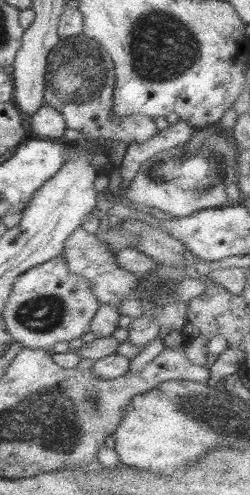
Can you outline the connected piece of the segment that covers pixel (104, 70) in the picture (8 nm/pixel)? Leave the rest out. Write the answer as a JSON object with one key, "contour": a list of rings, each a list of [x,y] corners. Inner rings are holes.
{"contour":[[[84,34],[74,37],[60,38],[58,44],[49,52],[46,68],[46,81],[44,81],[44,105],[52,106],[63,116],[66,126],[80,132],[82,140],[113,140],[124,143],[144,143],[150,137],[156,136],[159,131],[155,121],[146,115],[132,115],[123,119],[121,124],[118,117],[113,115],[114,88],[116,87],[115,64],[108,53],[94,40]]]}

